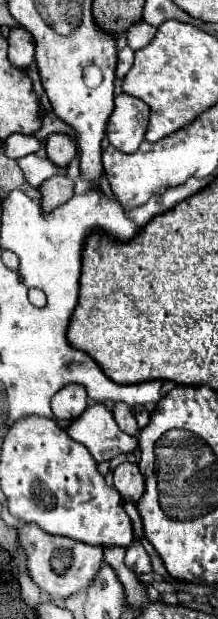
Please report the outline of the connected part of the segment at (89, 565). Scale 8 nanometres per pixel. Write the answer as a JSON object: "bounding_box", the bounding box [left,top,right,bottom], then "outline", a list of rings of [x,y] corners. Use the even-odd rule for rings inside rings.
{"bounding_box":[18,523,104,601],"outline":[[[22,523],[18,527],[18,541],[28,555],[30,577],[44,591],[48,591],[54,597],[54,601],[62,601],[68,595],[86,589],[104,563],[102,547],[80,545],[80,541],[68,541],[68,537],[52,537],[50,533],[44,533],[38,525],[32,525],[32,523]]]}

